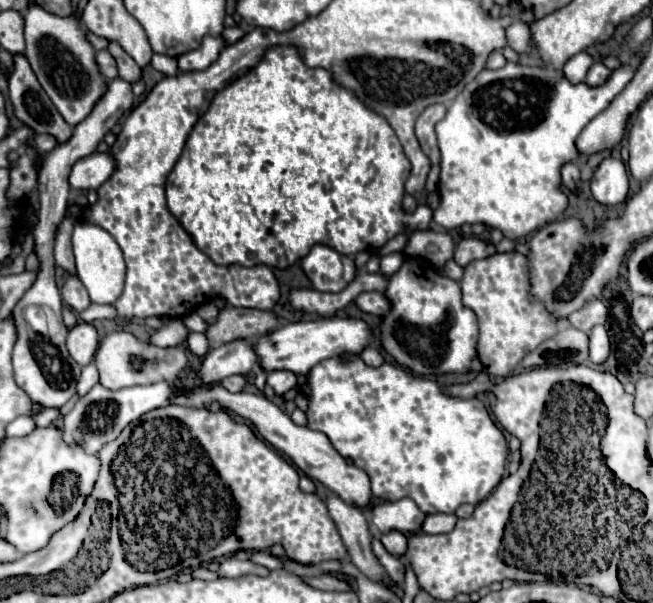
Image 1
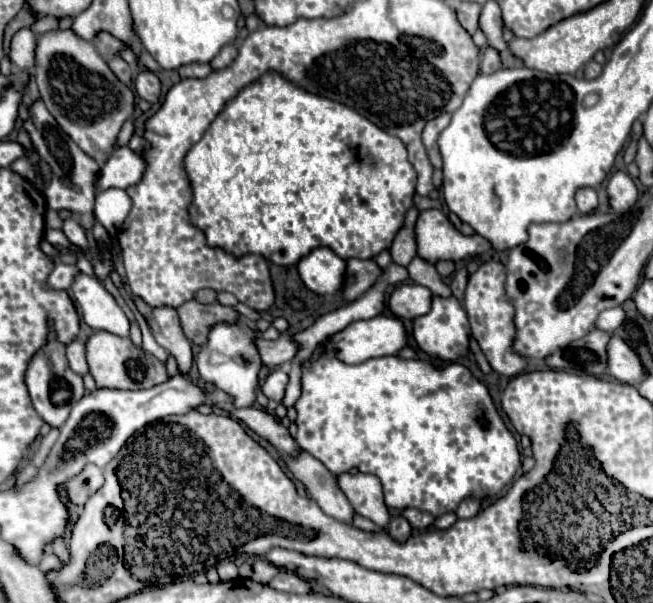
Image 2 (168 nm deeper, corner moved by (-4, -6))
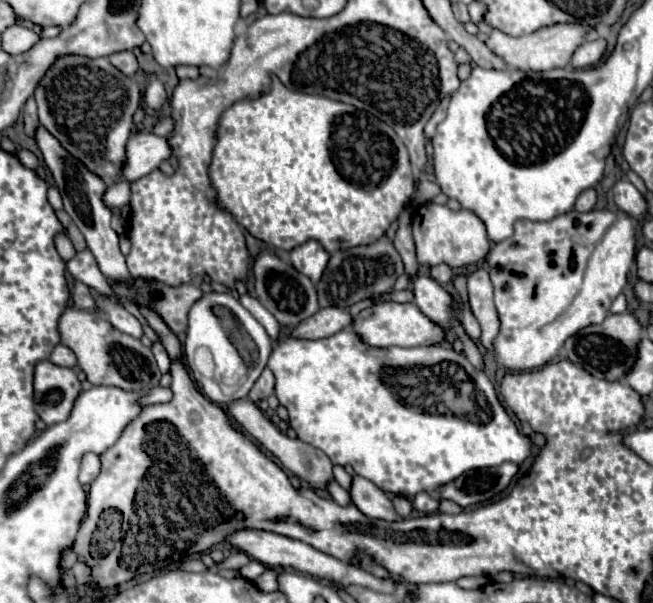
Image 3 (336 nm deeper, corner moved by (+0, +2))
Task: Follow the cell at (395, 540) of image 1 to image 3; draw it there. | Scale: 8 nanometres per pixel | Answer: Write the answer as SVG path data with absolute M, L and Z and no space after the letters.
M394 496L394 508L396 508L396 512L400 514L400 516L410 516L410 512L412 512L412 504L410 504L410 500L406 498L406 496Z

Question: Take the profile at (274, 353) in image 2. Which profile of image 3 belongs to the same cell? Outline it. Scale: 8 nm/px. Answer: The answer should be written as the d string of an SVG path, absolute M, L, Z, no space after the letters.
M322 308L318 314L310 316L300 326L296 326L292 330L292 336L308 338L308 340L326 338L326 336L340 332L342 328L346 328L350 324L352 324L352 314L348 310L344 310L344 308Z

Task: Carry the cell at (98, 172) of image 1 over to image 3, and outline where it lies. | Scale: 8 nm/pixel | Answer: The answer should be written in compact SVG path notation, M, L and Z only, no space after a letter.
M136 132L126 146L126 166L122 170L122 178L126 182L134 182L152 170L156 170L164 160L174 158L174 148L170 148L168 138L156 136L152 132Z

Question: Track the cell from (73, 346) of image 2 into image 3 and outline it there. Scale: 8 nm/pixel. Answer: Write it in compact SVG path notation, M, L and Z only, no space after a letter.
M58 344L50 356L50 362L56 366L66 366L66 368L74 368L76 366L76 356L70 348Z

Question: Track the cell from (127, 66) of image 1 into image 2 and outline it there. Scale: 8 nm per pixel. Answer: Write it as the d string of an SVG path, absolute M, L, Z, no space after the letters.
M150 70L140 72L140 74L136 76L136 80L134 80L134 86L136 86L136 94L138 94L140 98L144 98L146 102L150 102L150 104L160 98L160 80L158 80L158 76L156 76L154 72L150 72Z

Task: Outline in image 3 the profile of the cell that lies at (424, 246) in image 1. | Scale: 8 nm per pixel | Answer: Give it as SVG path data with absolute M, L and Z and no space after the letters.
M438 264L438 266L432 268L432 278L440 284L446 284L446 282L452 280L452 268L446 266L446 264Z

